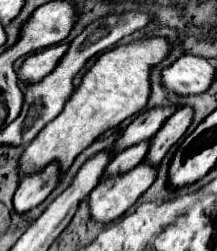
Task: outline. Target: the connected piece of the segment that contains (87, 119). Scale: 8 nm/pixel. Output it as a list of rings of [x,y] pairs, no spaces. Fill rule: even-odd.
[[[163,38],[137,40],[101,54],[83,76],[81,86],[67,100],[63,112],[53,122],[49,122],[47,128],[41,130],[41,134],[25,148],[19,162],[21,172],[41,170],[41,166],[49,164],[51,160],[59,160],[61,172],[65,172],[71,166],[73,158],[81,150],[85,150],[99,134],[143,110],[151,92],[149,70],[167,54],[169,44]]]

